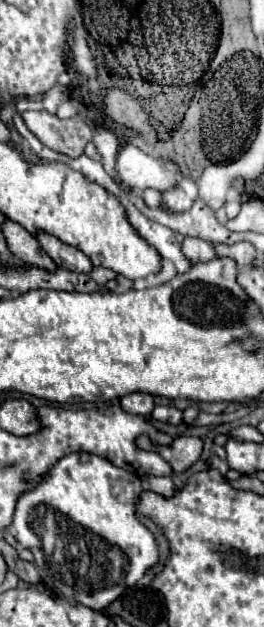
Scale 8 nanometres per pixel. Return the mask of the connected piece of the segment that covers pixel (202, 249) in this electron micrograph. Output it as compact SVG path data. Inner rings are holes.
M186 236L182 240L182 252L184 256L190 260L190 262L208 262L212 258L216 258L216 252L214 248L202 240L202 238L192 238L192 236Z

